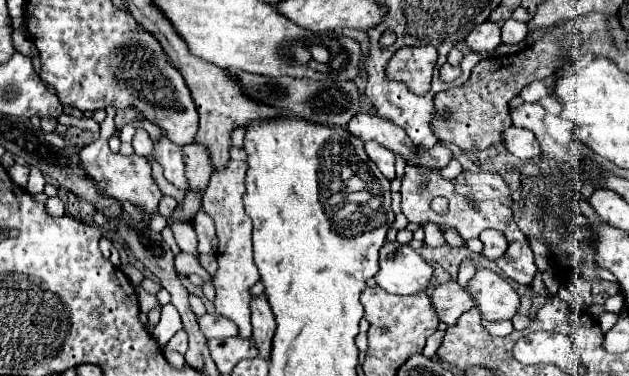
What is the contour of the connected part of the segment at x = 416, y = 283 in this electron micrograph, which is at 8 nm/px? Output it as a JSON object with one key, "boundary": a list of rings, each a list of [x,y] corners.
{"boundary":[[[385,243],[379,253],[381,269],[373,277],[375,283],[393,295],[413,295],[425,291],[433,275],[427,265],[409,245]]]}

